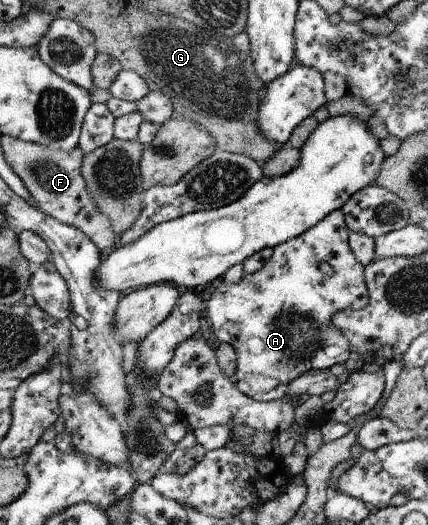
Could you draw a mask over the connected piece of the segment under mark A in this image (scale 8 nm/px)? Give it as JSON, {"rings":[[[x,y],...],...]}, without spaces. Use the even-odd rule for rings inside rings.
{"rings":[[[339,210],[332,211],[327,218],[323,218],[316,226],[313,226],[311,230],[307,230],[299,237],[290,239],[288,242],[282,243],[279,246],[273,248],[273,254],[267,263],[263,265],[259,271],[253,274],[246,274],[243,279],[235,285],[218,283],[216,291],[211,295],[211,299],[207,301],[208,310],[207,315],[211,319],[211,337],[216,343],[227,342],[233,346],[236,351],[236,382],[237,387],[240,388],[245,395],[248,395],[251,399],[259,400],[260,402],[268,402],[271,400],[279,400],[285,398],[288,391],[288,385],[292,381],[303,375],[305,372],[326,370],[335,363],[345,363],[349,357],[349,342],[338,329],[334,329],[331,325],[332,317],[338,311],[347,309],[360,310],[368,305],[371,301],[371,296],[368,292],[368,286],[364,278],[364,265],[358,262],[358,259],[353,255],[348,242],[349,229],[346,226],[343,212]]]}

